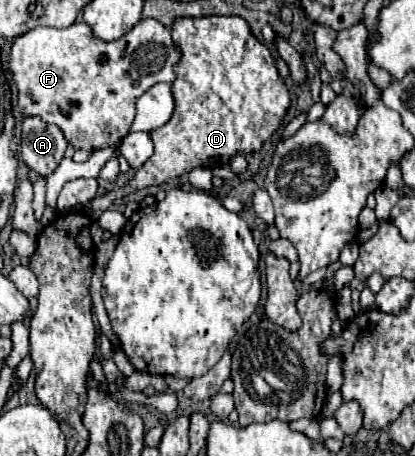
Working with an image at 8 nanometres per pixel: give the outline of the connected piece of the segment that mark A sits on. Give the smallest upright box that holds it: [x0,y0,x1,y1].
[20,117,68,175]

